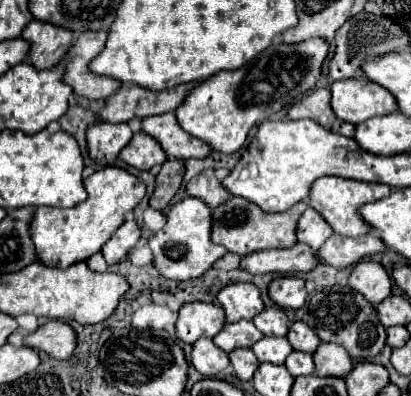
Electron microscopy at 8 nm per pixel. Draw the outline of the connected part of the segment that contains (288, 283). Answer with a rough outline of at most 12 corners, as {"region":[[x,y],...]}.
{"region":[[298,276],[274,278],[268,294],[282,308],[302,308],[308,296]]}

